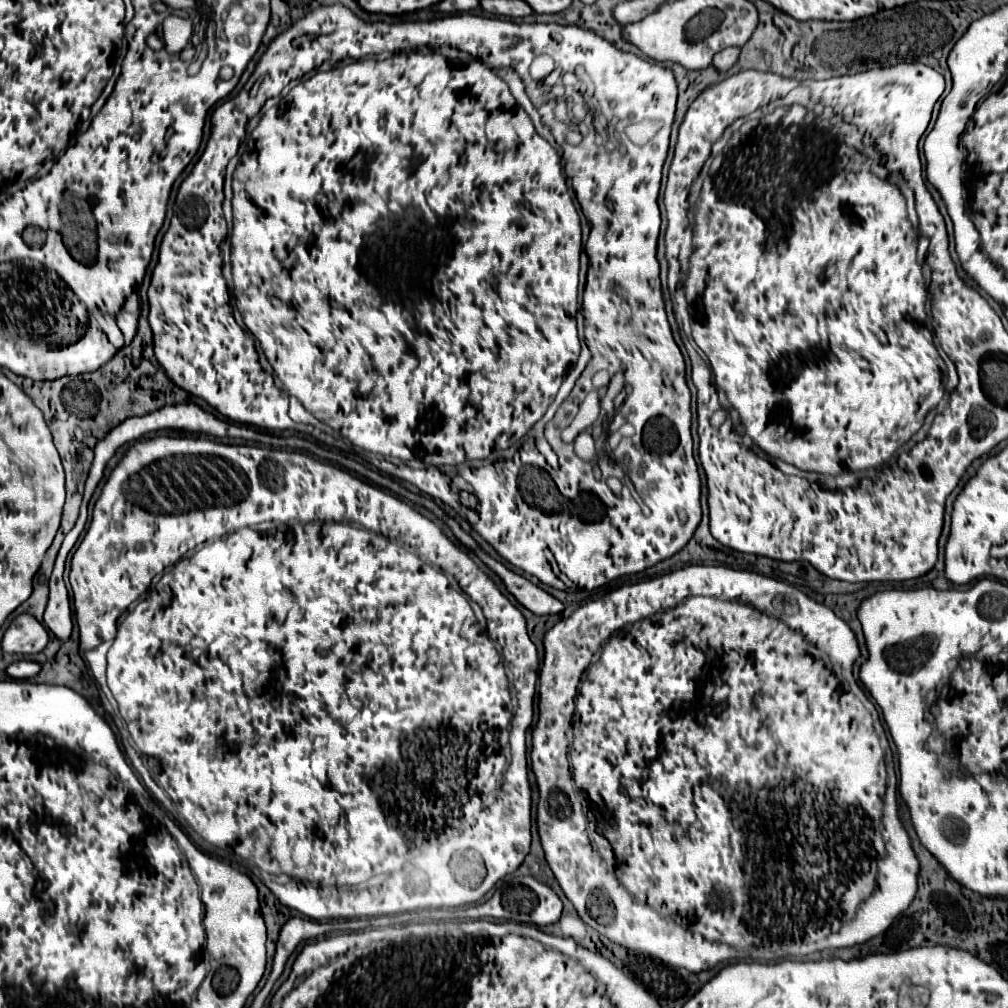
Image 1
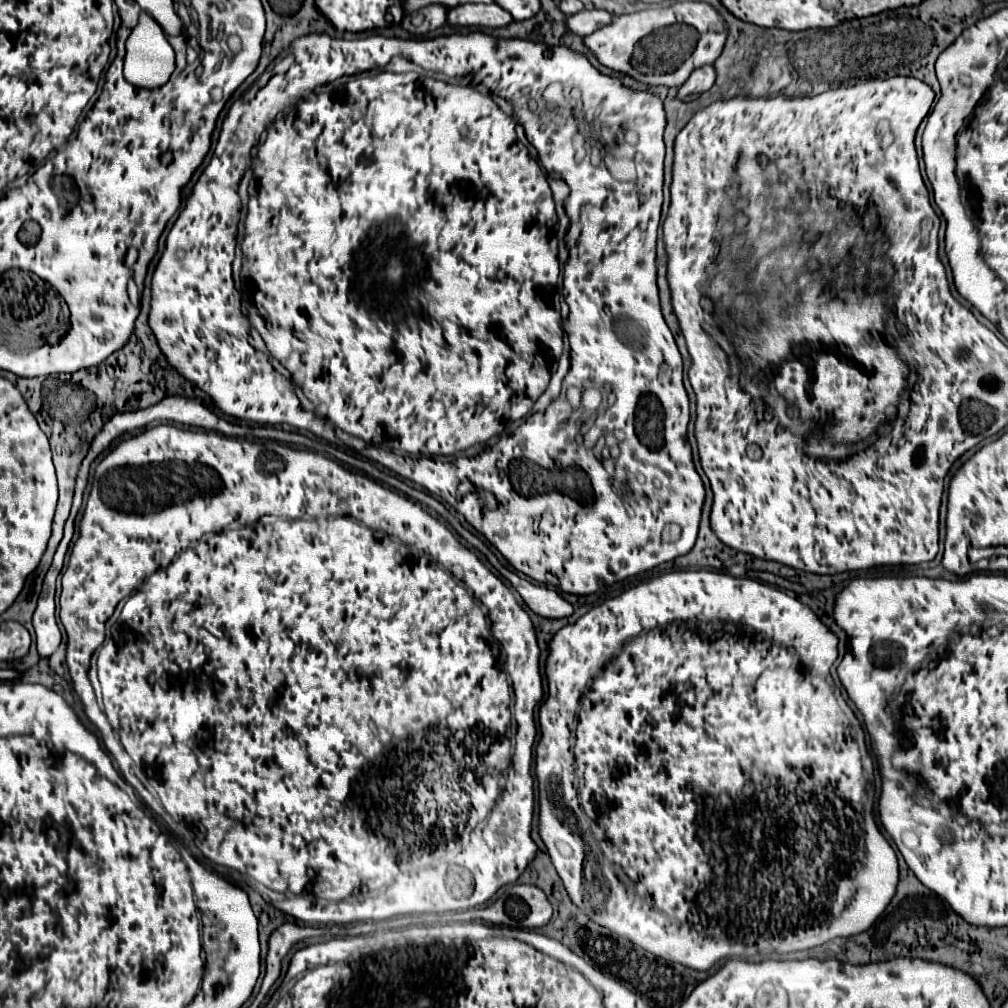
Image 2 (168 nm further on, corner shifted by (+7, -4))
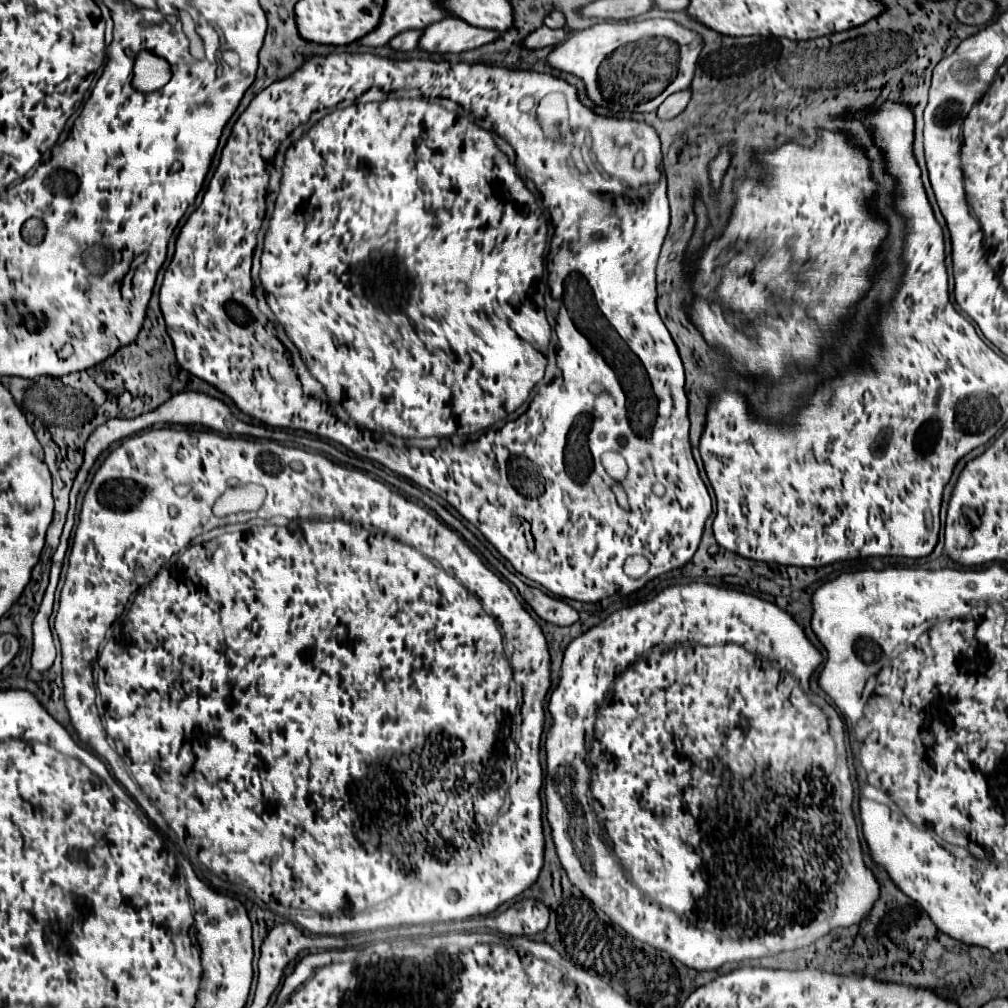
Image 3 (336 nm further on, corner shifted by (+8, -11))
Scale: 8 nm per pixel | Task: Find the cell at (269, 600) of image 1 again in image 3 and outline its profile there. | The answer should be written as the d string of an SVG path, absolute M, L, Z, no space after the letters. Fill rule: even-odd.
M153 427L153 428L150 428L150 429L147 429L147 430L145 430L145 431L143 431L143 432L141 432L141 433L139 433L139 435L133 435L133 437L129 437L129 439L125 439L125 441L123 441L123 443L121 443L121 445L119 445L119 447L117 447L117 449L115 449L115 451L111 451L111 453L109 453L109 457L107 457L107 459L105 459L105 461L103 461L103 465L101 465L101 467L99 467L99 469L97 469L97 473L95 473L95 477L93 477L93 481L91 481L91 485L89 485L89 489L87 489L87 493L85 493L85 497L83 497L83 507L81 507L81 515L79 515L79 525L77 525L77 531L75 531L75 539L73 539L73 549L71 549L71 555L69 555L69 569L67 569L67 577L65 577L65 585L63 585L63 591L61 591L61 601L59 601L59 611L57 611L57 617L55 617L55 629L57 629L57 633L59 633L59 639L61 639L61 653L63 653L63 693L65 693L65 705L67 705L67 711L69 711L69 717L71 717L71 723L73 723L73 727L75 727L75 731L77 731L77 735L79 735L79 739L81 739L81 741L83 741L83 743L87 743L87 745L91 745L91 749L93 749L93 751L97 751L97 755L101 755L101 757L103 757L103 759L105 759L105 761L107 761L107 763L109 763L109 765L111 765L111 771L113 771L113 775L115 775L115 779L117 779L117 781L119 781L119 783L121 783L121 785L123 785L123 787L125 787L125 789L127 789L127 791L129 791L129 795L131 795L131 797L133 797L133 799L135 799L135 801L136 801L136 802L137 802L137 803L139 803L139 805L141 805L141 807L143 807L143 811L145 811L145 814L146 814L146 815L147 815L147 817L148 817L148 819L149 819L149 820L150 820L150 821L151 821L151 822L152 822L152 823L155 823L155 826L156 826L156 828L157 828L157 829L158 829L158 830L159 830L159 831L160 831L160 832L161 832L161 833L162 833L162 834L163 834L163 835L164 835L164 836L166 836L166 837L168 837L168 838L169 838L169 839L170 839L170 840L171 840L171 841L173 841L173 842L174 842L174 844L176 844L176 842L177 842L177 844L178 844L178 846L179 846L179 847L180 847L180 850L181 850L181 852L182 852L182 854L183 854L183 855L184 855L184 856L185 856L185 857L186 857L186 858L187 858L187 849L193 849L193 851L195 851L195 853L197 853L197 857L198 857L198 858L199 858L199 861L200 861L200 859L201 859L201 863L202 863L202 864L203 864L203 866L205 866L205 868L206 868L206 869L207 869L207 870L209 870L209 871L213 871L213 873L215 873L215 875L219 875L219 877L221 877L221 879L224 879L224 880L225 880L225 881L231 881L231 885L233 885L233 883L237 883L237 885L241 885L241 886L245 886L245 887L244 887L244 888L243 888L243 892L245 892L245 893L243 893L243 894L244 894L244 895L245 895L245 897L246 897L246 898L247 898L247 899L248 899L248 900L250 900L250 901L251 901L251 902L253 902L253 903L255 903L255 904L257 904L257 905L258 905L258 906L260 906L260 907L263 907L263 908L265 908L265 909L270 909L270 910L271 910L271 911L273 911L273 912L278 912L278 913L280 913L280 909L297 909L297 911L303 911L303 913L295 913L295 915L289 915L289 917L287 917L287 919L289 919L289 921L293 921L293 923L297 923L297 925L301 925L301 927L303 927L303 929L307 929L307 931L309 931L309 933L315 933L315 935L345 935L345 933L363 933L363 931L375 931L375 929L385 929L385 927L401 927L401 925L421 925L421 923L445 923L445 921L461 921L461 919L469 919L469 917L475 917L475 915L489 915L489 913L493 913L493 911L495 911L495 909L497 909L497 907L499 907L499 905L501 905L501 903L505 903L505 901L509 901L509 899L513 899L513 897L517 897L517 895L521 895L521 893L523 893L523 891L525 891L525 889L527 889L527 887L531 887L531 885L533 885L533 883L535 883L535 881L537 881L537 877L539 877L539 871L541 871L541 867L543 867L543 847L545 847L545 841L543 841L543 825L541 825L541 799L539 799L539 789L541 789L541 785L543 785L543 771L541 771L541 765L539 765L539 741L541 741L541 731L543 731L543 721L545 721L545 711L543 711L543 703L545 703L545 695L547 695L547 691L549 691L549 685L551 685L551 673L549 673L549 671L551 671L551 669L549 669L549 665L551 665L551 661L549 661L549 651L547 651L547 641L545 641L545 635L543 635L543 631L541 631L541 627L539 627L539 625L537 625L537 621L535 621L535 619L533 619L533 617L531 617L531 615L529 615L529 613L527 613L527 611L525 611L525 607L523 607L523 605L521 605L521 603L519 603L519 601L517 601L517 597L515 597L515 595L513 595L513 591L511 591L511 587L509 587L509 585L507 585L507 583L503 583L503 581L501 581L501 579L499 579L499 577L497 577L497 575L495 575L495 573L493 573L493 571L491 571L491 569L487 569L487 567L485 567L485 563L483 563L483 561L481 561L481 559L479 559L479 557L477 557L477 555L475 555L475 553L473 553L473 551L471 551L471 547L469 547L469 545L467 545L467 543L465 543L465 539L463 539L463 537L461 537L461 535L459 535L459 533L457 533L457 531L453 531L453 529L451 529L451 527L449 527L449 525L445 525L445 523L441 523L441 521L439 521L439 519L437 519L437 517L435 517L435 515L433 515L433 513L429 513L429 511L427 511L427 509L423 509L423 507L421 507L421 505L417 505L417 503L413 503L413 501L409 501L409 499L407 499L407 497L403 497L403 495L399 495L399 493L395 493L395 491L391 491L391 489L389 489L389 487L387 487L387 485L383 485L383 483L381 483L381 481L377 481L377 479L373 479L373 477L369 477L369 475L367 475L367 473L361 473L361 471L357 471L357 469L355 469L355 468L351 468L351 467L348 467L348 466L346 466L346 465L337 465L337 463L333 463L333 461L332 461L332 460L330 460L330 459L327 459L327 457L325 457L325 456L324 456L324 455L322 455L322 454L320 454L320 453L309 453L309 451L303 451L303 449L297 449L297 447L285 447L285 445L281 445L281 443L277 443L277 441L263 441L263 439L261 439L261 441L253 441L253 439L243 439L243 437L225 437L225 435L219 435L219 433L213 433L213 431L188 431L188 430L186 430L186 429L175 429L175 428L172 428L172 427L164 427L164 428L163 428L163 427L161 427L161 428L157 428L157 427ZM231 481L233 481L233 483L237 483L237 485L247 485L247 483L257 483L257 485L263 485L263 487L265 487L265 489L267 489L267 499L265 499L265 503L263 503L263 507L261 507L261 509L259 509L259 511L257 511L257 513L253 513L253 515L255 515L255 517L263 517L263 519L271 519L271 517L275 517L275 515L284 515L284 516L285 516L285 517L286 517L286 518L287 518L287 519L289 519L289 523L287 523L287 527L277 527L277 525L273 525L273 527L271 527L271 525L267 525L267 527L251 527L251 531L243 531L243 533L237 533L237 532L236 532L236 533L235 533L235 532L231 532L231 533L225 533L225 532L228 532L228 531L229 531L229 528L213 528L213 529L212 529L212 530L211 530L211 527L209 527L209 525L212 525L212 520L215 520L215 519L214 519L214 518L216 518L216 516L215 516L215 515L214 515L214 514L213 514L213 512L212 512L212 509L211 509L211 507L213 507L213 503L215 503L215 501L217 501L217 499L219 499L219 497L221 497L221 495L223 495L223 493L225 493L225 489L227 489L227 487L231 487ZM185 483L187 483L187 485L191 485L191 491L189 491L189 493L187 493L187 495L185 495L185 497L177 497L177 493L175 493L175 491L173 491L173 489L175 489L175 485L185 485ZM171 507L175 507L175 509L177 509L177 515L175 515L175 517L173 517L173 515L171 515L171 513L169 513L169 509L171 509ZM341 520L343 520L343 521L349 521L349 523L341 523ZM357 525L358 525L358 526L362 526L362 527L357 527ZM376 530L380 530L380 531L376 531ZM207 531L208 531L208 532L207 532ZM383 531L385 531L385 533L387 533L387 535L385 535L385 533L383 533ZM222 534L223 534L223 535L222 535ZM218 536L219 536L219 537L218 537ZM389 537L393 537L393 539L389 539ZM397 539L401 539L401 541L397 541ZM405 543L409 543L409 545L405 545ZM187 545L189 545L189 547L187 547ZM185 547L187 547L187 549L185 549ZM413 547L417 547L417 551L415 551L415 549L413 549ZM419 551L421 551L421 553L423 553L423 555L421 555L421 553L419 553ZM171 557L173 557L173 559L171 559ZM169 559L171 559L171 561L169 561ZM167 561L169 561L169 563L167 563ZM163 565L167 565L167 567L165 567L165 573L163 573L163 571L159 571L159 569L161 569L161 567L163 567ZM157 571L159 571L159 573L157 573ZM447 571L449 571L449 573L447 573ZM155 575L157 575L157 577L155 577ZM153 577L155 577L155 579L153 579ZM151 579L153 579L153 583L149 583L149 581L151 581ZM145 583L149 583L149 587L143 587L143 585L145 585ZM151 585L153 585L153 587L151 587ZM139 587L141 587L141 591L137 591L137 589L139 589ZM135 591L137 591L137 593L135 593ZM185 591L187 591L187 593L185 593ZM131 593L135 593L135 599L133 599L133 605L131 605L131 609L129 609L129 613L127 613L127 617L125 617L125 619L123 619L123 625L121 625L121 629L113 629L113 627L111 627L111 623L113 623L113 621L115 621L115 619L117 619L117 617L119 617L119 615L121 615L121 613L123 613L123 611L125 611L125 605L127 605L127 601L129 601L129 597L131 597ZM165 593L167 593L167 595L169 595L169 599L165 599ZM317 623L321 623L321 625L317 625ZM365 623L369 623L369 625L371 625L371 629L369 629L369 625L365 625ZM109 627L111 627L111 629L109 629ZM343 627L345 627L345 629L343 629ZM365 627L367 627L367 629L365 629ZM107 629L109 629L109 631L107 631ZM499 629L501 629L501 631L499 631ZM383 631L385 631L385 637L383 637ZM105 633L107 633L107 641L105 641L105 645L103 645L103 649L101 649L101 653L99 653L99 643L101 643L101 641L103 641L103 637L105 637ZM505 647L507 647L507 649L505 649ZM133 651L135 651L135 653L133 653ZM511 651L513 651L513 653L511 653ZM509 653L511 653L511 655L513 655L513 659L511 659L511 655L509 655ZM515 653L517 653L517 655L515 655ZM98 654L99 654L99 659L97 659L97 657L98 657ZM96 659L97 659L97 663L99 663L99 667L101 667L101 669L99 669L99 679L97 679L97 689L99 689L99 693L101 693L101 699L103 699L103 703L105 703L105 729L107 729L107 733L105 733L105 729L104 729L104 725L103 725L103 720L102 720L102 718L101 718L101 717L99 717L99 711L98 711L98 709L97 709L97 707L96 707L96 704L95 704L95 698L96 698L96 696L97 696L97 693L96 693L96 688L95 688L95 685L94 685L94 681L93 681L93 661L95 661L95 660L96 660ZM511 661L513 661L513 663L515 663L515 665L517 665L517 667L521 667L521 687L523 687L523 705L521 705L521 709L523 709L523 721L521 721L521 739L519 739L519 745L517 745L517 741L515 741L515 729L513 729L513 727L515 727L515 715L517 715L517 711L515 711L515 709L517 709L517 697L515 697L515 681L513 681L513 671L511 671ZM457 725L463 725L463 727L457 727ZM513 747L515 747L515 753L513 753ZM517 747L521 747L521 755L517 755ZM123 757L125 757L125 761L123 761ZM161 757L163 757L163 765L165 765L165 771L161 771ZM517 757L519 757L519 759L517 759ZM513 761L517 761L517 783L513 783L513 787L509 787L509 801L511 801L511 805L509 805L509 809L505 809L505 811L503 811L503 813L501 813L501 805L503 805L503 803L501 803L501 793L505 793L505 771L501 771L501 765L499 765L499 763L513 763ZM129 769L131 769L131 775L129 775ZM457 771L461 771L461 773L459 773L459 775L461 775L461 777L457 777ZM495 771L497 771L497 773L495 773ZM467 773L469 773L469 775L471 775L471 773L473 773L473 775L471 775L471 777L469 777L469 775L467 775ZM475 773L477 773L477 775L475 775ZM465 775L467 775L467 779L465 779ZM133 779L135 779L135 781L137 781L137 783L133 783ZM141 789L143 789L143 791L145 791L145 793L143 793L143 791L141 791ZM459 789L461 789L461 791L459 791ZM147 795L149 795L149 797L147 797ZM153 805L155 805L155 807L153 807ZM157 809L159 809L159 811L161 811L161 813L159 813L159 811L157 811ZM163 817L165 817L165 819L163 819ZM277 903L279 903L279 904L277 904ZM282 905L283 905L283 906L282 906ZM286 907L287 907L287 908L286 908Z

